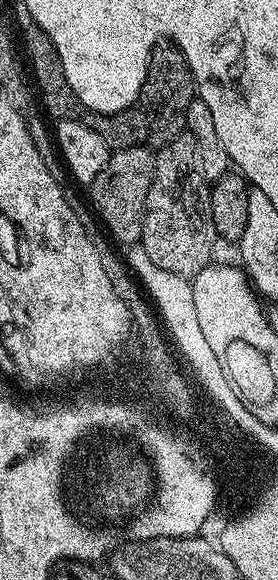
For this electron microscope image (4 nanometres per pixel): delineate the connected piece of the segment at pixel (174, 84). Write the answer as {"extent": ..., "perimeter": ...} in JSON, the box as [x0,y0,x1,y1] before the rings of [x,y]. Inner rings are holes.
{"extent":[29,27,190,144],"perimeter":[[[32,27],[29,33],[31,60],[29,69],[32,73],[32,80],[36,85],[41,107],[43,109],[46,107],[54,118],[80,117],[82,123],[87,124],[92,130],[96,130],[96,134],[113,141],[113,144],[157,143],[158,140],[166,140],[167,135],[174,136],[174,132],[178,132],[179,124],[183,124],[183,112],[185,111],[183,105],[186,105],[190,98],[190,78],[182,57],[178,56],[177,52],[158,45],[149,56],[153,68],[150,69],[150,81],[146,84],[145,92],[139,93],[142,103],[133,109],[126,106],[121,112],[103,114],[84,111],[82,105],[75,99],[74,91],[68,86],[68,78],[64,73],[60,54],[56,53],[56,48],[52,45],[51,40],[36,27]]]}

